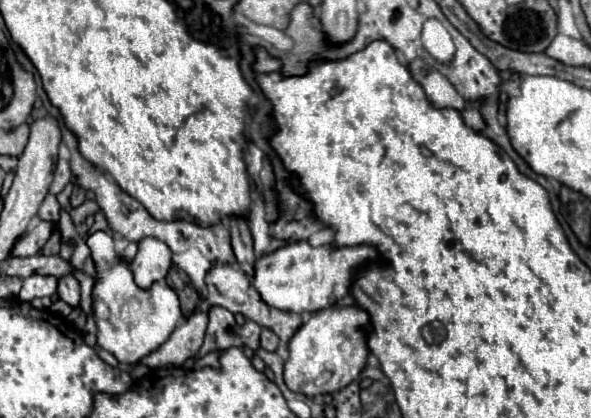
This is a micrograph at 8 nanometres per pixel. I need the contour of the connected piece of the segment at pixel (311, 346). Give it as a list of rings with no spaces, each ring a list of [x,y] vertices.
[[[358,306],[326,308],[314,312],[310,320],[302,324],[288,342],[290,356],[284,364],[286,386],[296,394],[304,394],[306,398],[334,394],[346,388],[360,376],[362,368],[366,366],[366,330],[368,314]]]

